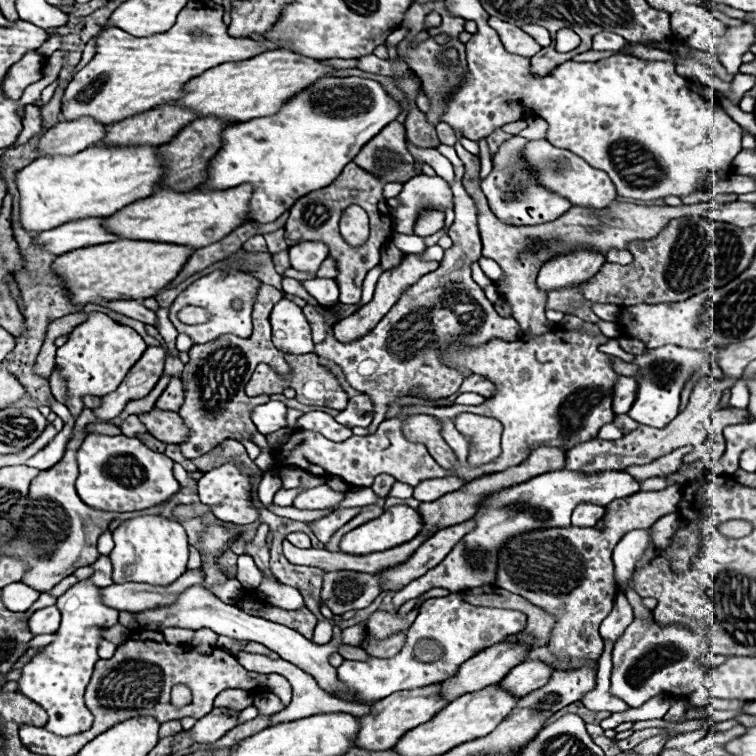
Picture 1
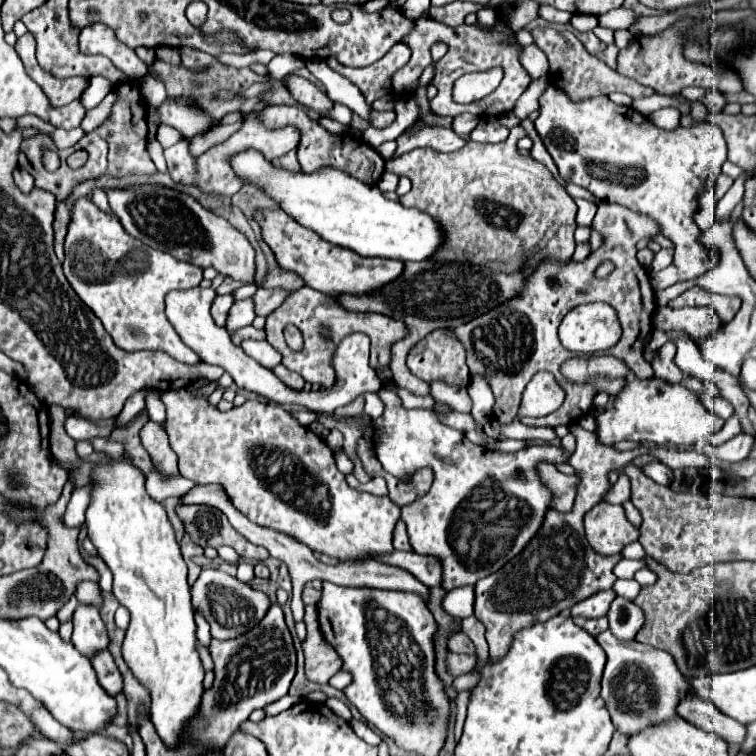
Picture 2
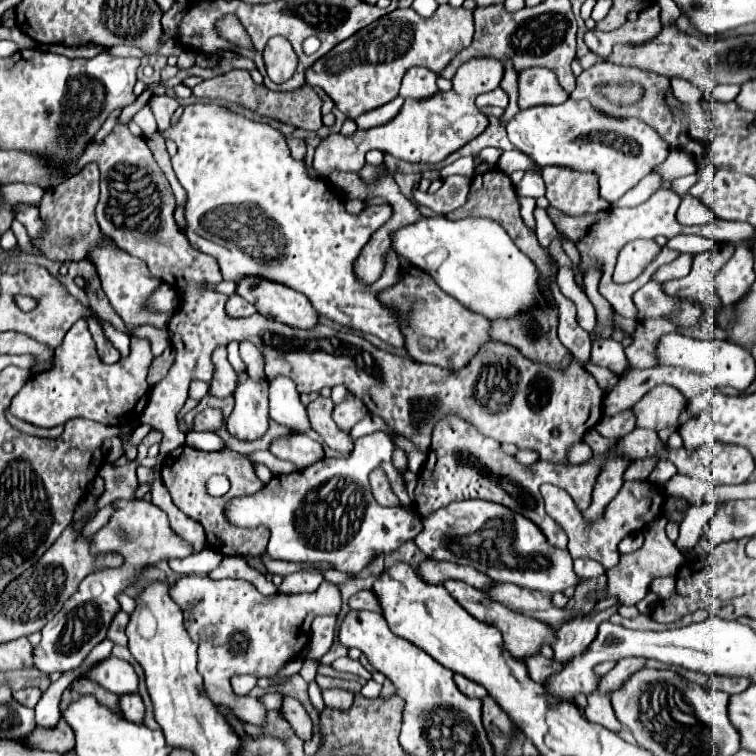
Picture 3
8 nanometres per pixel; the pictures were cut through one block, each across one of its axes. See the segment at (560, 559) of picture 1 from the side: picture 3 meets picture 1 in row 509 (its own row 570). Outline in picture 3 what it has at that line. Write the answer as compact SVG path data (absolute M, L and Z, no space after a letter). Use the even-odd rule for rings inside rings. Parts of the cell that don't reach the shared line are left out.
M663 515L655 520L646 528L646 540L644 546L632 554L624 554L620 556L620 562L608 570L608 590L602 594L602 598L606 596L616 596L622 604L626 606L634 606L636 600L642 600L642 596L646 596L648 586L652 580L660 578L660 576L676 576L678 568L684 564L684 554L674 546L674 542L668 540L665 527L668 523Z

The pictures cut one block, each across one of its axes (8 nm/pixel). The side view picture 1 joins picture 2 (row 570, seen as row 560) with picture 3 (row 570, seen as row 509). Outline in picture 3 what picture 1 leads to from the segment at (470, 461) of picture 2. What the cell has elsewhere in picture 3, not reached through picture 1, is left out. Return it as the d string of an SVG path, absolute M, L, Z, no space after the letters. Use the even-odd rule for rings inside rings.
M464 500L432 512L424 518L424 528L416 536L416 546L432 560L450 560L466 564L478 572L488 574L498 582L512 582L524 588L542 590L548 594L562 592L578 586L584 580L574 572L572 556L546 544L544 534L536 524L524 516L500 508L500 504L488 504L486 500Z

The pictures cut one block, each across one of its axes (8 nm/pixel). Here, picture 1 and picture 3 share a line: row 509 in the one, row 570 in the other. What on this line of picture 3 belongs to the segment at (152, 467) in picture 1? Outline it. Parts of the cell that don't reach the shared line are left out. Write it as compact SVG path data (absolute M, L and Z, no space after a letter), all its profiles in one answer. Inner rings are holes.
M144 498L134 500L114 500L114 512L104 528L100 528L90 542L92 556L102 556L108 552L122 554L124 564L118 568L100 568L88 574L72 598L62 606L62 610L42 628L42 642L34 648L34 666L46 674L52 672L66 672L82 664L86 654L106 638L110 622L120 612L118 594L126 588L134 586L136 580L148 566L158 564L160 560L170 558L184 558L192 554L192 546L182 540L170 528L166 512L158 508L154 502Z

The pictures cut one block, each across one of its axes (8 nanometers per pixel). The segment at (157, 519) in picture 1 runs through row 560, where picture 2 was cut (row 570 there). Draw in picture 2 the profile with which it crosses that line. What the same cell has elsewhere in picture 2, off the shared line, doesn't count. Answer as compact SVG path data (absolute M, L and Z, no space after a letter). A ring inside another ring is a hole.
M106 454L104 462L98 462L90 474L90 506L86 510L88 538L98 550L98 556L108 564L114 574L114 596L122 606L130 610L130 626L126 630L122 656L134 676L150 690L150 718L156 732L168 746L180 742L182 726L196 714L204 694L204 668L196 652L196 624L194 608L190 602L190 586L186 582L186 562L180 554L180 546L174 536L174 528L166 516L162 504L148 496L144 488L146 476L132 462L128 454L112 458Z

